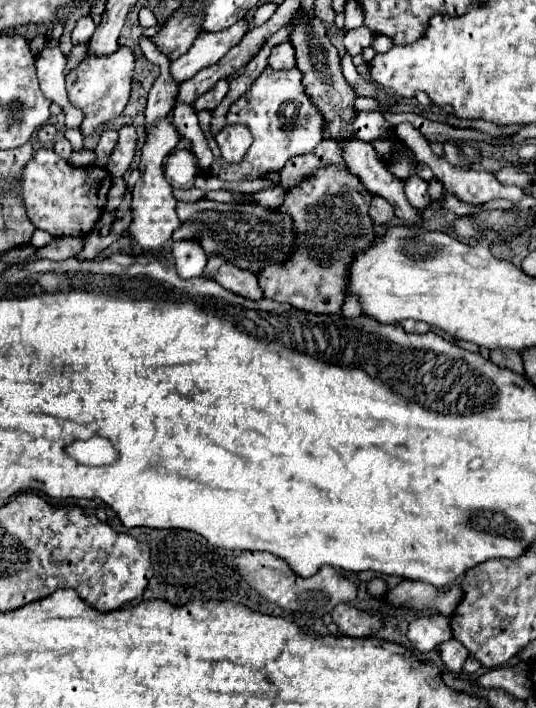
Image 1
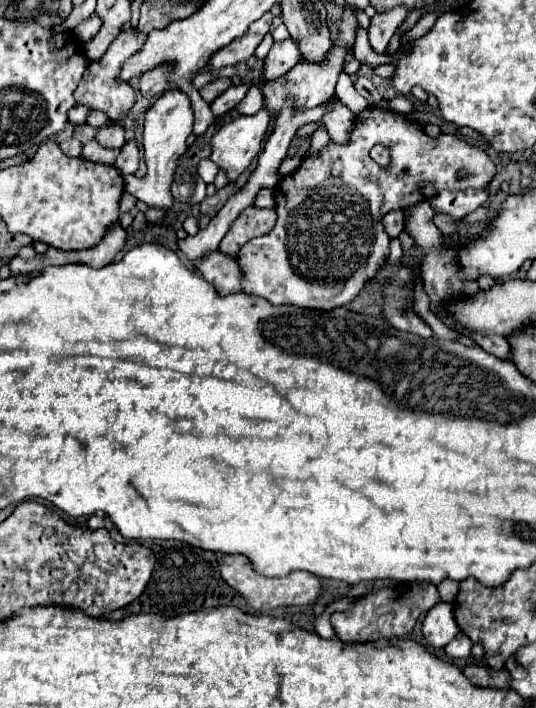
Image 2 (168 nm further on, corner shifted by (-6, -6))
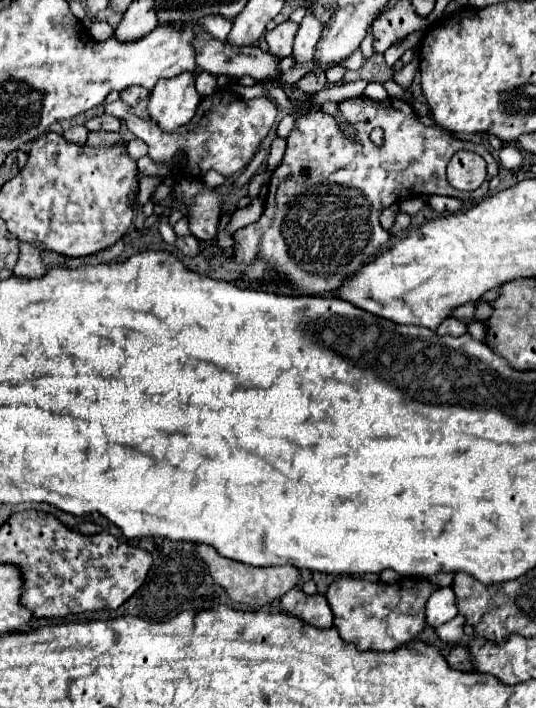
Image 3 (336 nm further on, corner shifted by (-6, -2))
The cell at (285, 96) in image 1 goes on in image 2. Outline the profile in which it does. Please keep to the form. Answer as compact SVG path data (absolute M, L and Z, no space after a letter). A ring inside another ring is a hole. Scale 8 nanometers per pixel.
M347 6L347 8L343 10L341 26L339 26L339 38L337 38L337 42L333 44L331 52L327 54L327 58L325 58L323 62L319 62L319 64L307 62L307 60L305 60L305 62L299 62L299 64L293 66L285 76L281 76L281 78L275 80L275 82L267 82L267 84L263 86L265 104L267 104L269 110L273 110L273 112L279 114L279 110L281 110L281 106L283 106L283 102L285 102L287 98L293 98L297 108L315 108L315 106L319 106L319 104L323 104L325 100L331 98L331 94L335 92L335 82L337 82L337 78L339 78L339 74L341 74L341 70L343 70L343 64L345 64L345 56L347 56L347 52L349 52L349 50L353 48L353 44L355 44L355 34L357 34L357 28L359 28L357 10L359 10L357 6Z

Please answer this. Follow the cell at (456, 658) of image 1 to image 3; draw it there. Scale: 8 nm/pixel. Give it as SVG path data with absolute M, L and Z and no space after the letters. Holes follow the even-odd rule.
M457 614L451 622L443 624L437 628L437 636L443 640L443 642L449 642L449 644L459 644L461 638L463 638L463 626L465 626L465 618L461 614Z

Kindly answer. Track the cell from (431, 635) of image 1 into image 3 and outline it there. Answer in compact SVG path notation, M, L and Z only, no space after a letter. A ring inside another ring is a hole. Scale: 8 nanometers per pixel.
M449 586L433 592L431 598L427 600L427 624L433 628L439 628L441 624L449 622L455 616L457 616L455 592Z

